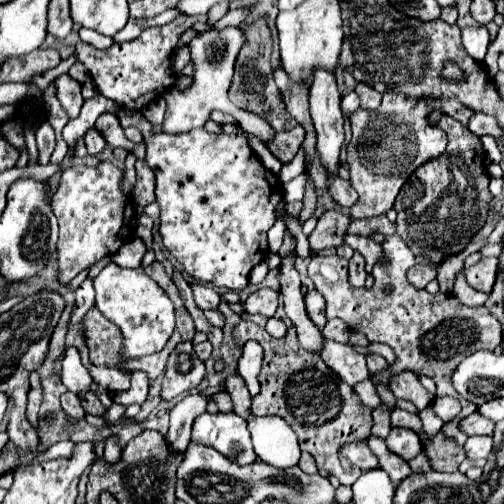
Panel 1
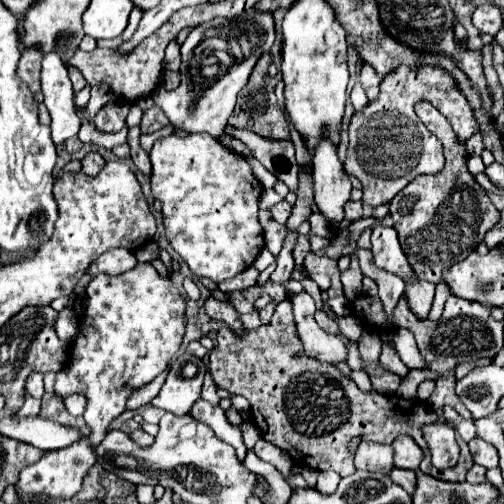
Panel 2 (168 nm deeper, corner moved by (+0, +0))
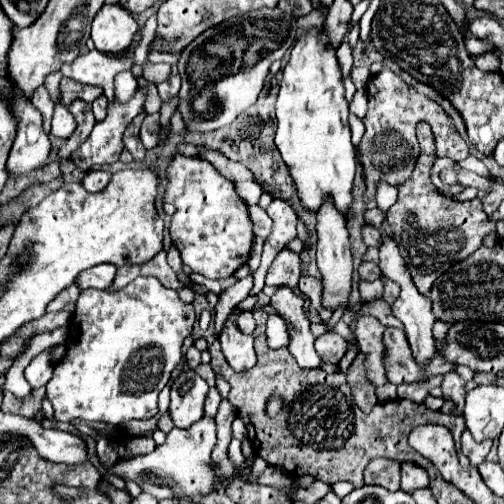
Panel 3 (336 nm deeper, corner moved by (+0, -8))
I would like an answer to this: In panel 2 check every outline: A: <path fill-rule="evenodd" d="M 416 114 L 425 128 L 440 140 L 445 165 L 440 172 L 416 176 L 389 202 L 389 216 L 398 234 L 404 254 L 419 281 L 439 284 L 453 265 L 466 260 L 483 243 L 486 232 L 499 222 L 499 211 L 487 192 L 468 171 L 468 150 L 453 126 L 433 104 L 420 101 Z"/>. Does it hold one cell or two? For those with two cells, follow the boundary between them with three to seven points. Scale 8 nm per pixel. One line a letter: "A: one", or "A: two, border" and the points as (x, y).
A: one

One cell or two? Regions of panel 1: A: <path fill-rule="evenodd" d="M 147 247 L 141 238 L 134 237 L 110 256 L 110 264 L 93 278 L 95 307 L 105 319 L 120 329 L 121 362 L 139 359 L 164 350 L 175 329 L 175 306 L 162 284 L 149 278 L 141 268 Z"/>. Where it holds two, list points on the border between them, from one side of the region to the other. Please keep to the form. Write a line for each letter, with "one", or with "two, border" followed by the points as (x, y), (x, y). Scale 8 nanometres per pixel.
A: two, border (111, 262), (119, 267), (140, 268)

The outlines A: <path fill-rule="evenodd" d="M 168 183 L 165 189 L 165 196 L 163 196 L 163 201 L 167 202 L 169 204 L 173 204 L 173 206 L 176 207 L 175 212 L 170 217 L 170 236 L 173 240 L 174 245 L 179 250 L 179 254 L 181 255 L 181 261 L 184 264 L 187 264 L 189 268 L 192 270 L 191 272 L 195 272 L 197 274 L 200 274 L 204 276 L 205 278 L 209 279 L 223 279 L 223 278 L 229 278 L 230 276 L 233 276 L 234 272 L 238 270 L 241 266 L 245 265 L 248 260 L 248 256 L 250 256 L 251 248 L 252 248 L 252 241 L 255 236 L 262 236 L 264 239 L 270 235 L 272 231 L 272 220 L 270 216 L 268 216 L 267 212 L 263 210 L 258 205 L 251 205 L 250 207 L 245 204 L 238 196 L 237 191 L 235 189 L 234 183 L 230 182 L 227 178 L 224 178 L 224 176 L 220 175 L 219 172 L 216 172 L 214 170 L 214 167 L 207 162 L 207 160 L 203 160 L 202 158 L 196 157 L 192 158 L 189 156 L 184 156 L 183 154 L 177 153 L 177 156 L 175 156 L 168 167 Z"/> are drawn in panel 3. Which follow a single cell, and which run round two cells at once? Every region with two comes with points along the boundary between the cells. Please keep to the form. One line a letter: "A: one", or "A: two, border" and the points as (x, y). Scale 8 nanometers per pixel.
A: two, border (249, 207), (247, 213), (255, 235)

